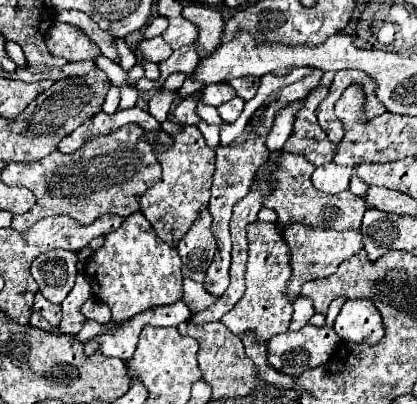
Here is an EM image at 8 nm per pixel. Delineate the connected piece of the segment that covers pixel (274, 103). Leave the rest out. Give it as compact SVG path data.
M312 71L310 75L306 75L304 79L300 79L298 83L292 83L292 85L286 85L282 89L278 89L272 97L268 97L250 117L250 123L248 127L244 129L244 133L240 133L230 145L218 145L216 149L216 171L214 171L214 177L212 177L212 197L210 197L210 203L208 203L208 209L212 213L212 233L218 241L218 251L216 251L216 257L212 261L212 265L208 267L208 273L206 273L206 279L204 279L204 287L206 291L212 295L212 297L220 297L224 291L226 291L226 285L230 281L230 275L228 275L228 269L230 269L230 249L232 249L232 241L230 241L230 231L228 231L228 223L232 219L232 207L242 199L246 197L246 193L250 191L250 185L252 185L252 179L256 175L256 171L266 163L270 151L266 147L266 137L272 129L272 123L276 119L276 115L280 113L280 109L288 107L290 103L294 101L302 101L308 97L308 93L320 85L322 81L322 71Z

